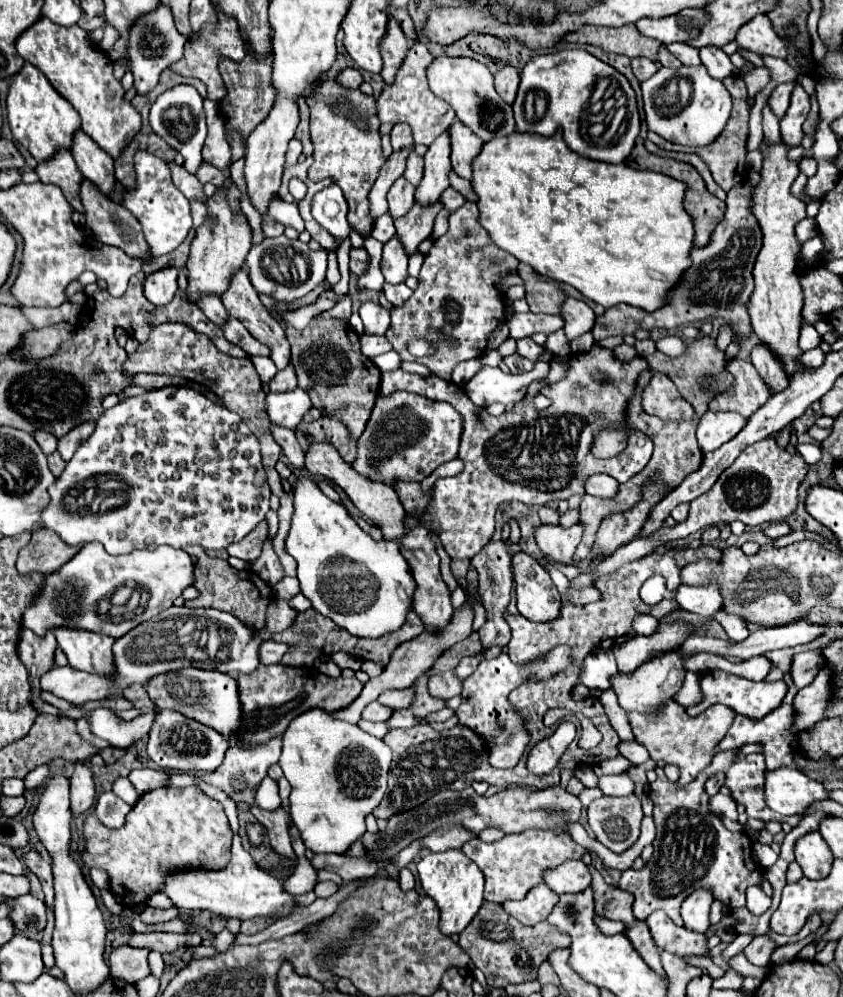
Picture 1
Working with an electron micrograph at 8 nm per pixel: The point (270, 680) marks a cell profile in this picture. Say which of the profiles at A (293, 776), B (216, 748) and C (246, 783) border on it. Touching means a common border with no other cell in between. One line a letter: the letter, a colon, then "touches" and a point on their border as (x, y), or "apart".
A: touches (306, 710)
B: apart
C: touches (266, 742)

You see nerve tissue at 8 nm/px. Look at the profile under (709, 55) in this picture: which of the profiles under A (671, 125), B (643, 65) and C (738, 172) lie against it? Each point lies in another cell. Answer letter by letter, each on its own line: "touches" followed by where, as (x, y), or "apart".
A: touches (709, 73)
B: apart
C: touches (730, 74)

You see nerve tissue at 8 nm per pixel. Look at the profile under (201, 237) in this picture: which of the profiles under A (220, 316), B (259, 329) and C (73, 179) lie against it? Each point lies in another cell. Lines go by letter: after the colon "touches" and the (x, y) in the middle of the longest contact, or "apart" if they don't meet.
A: touches (207, 293)
B: touches (229, 280)
C: apart

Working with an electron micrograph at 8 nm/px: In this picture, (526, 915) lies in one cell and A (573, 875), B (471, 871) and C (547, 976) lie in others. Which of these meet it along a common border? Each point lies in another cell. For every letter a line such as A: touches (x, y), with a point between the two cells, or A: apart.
A: touches (550, 888)
B: apart
C: apart

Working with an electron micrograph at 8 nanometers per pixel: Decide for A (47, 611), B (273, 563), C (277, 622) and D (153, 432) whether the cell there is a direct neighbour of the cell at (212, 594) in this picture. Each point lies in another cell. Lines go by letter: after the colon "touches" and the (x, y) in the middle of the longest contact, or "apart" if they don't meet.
A: touches (193, 565)
B: touches (261, 578)
C: touches (266, 612)
D: touches (195, 545)

